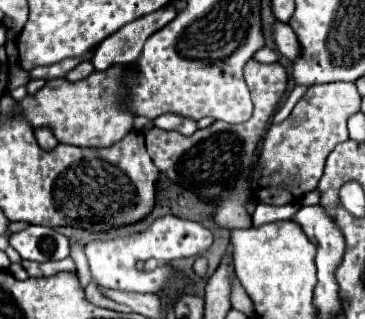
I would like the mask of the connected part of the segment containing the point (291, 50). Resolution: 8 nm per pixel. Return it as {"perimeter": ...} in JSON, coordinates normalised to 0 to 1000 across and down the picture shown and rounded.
{"perimeter":[[[759,69],[748,82],[748,113],[753,113],[759,157],[770,169],[781,169],[792,188],[803,188],[803,182],[814,182],[814,169],[825,169],[825,144],[814,144],[814,113],[803,107],[803,88],[792,75]]]}

